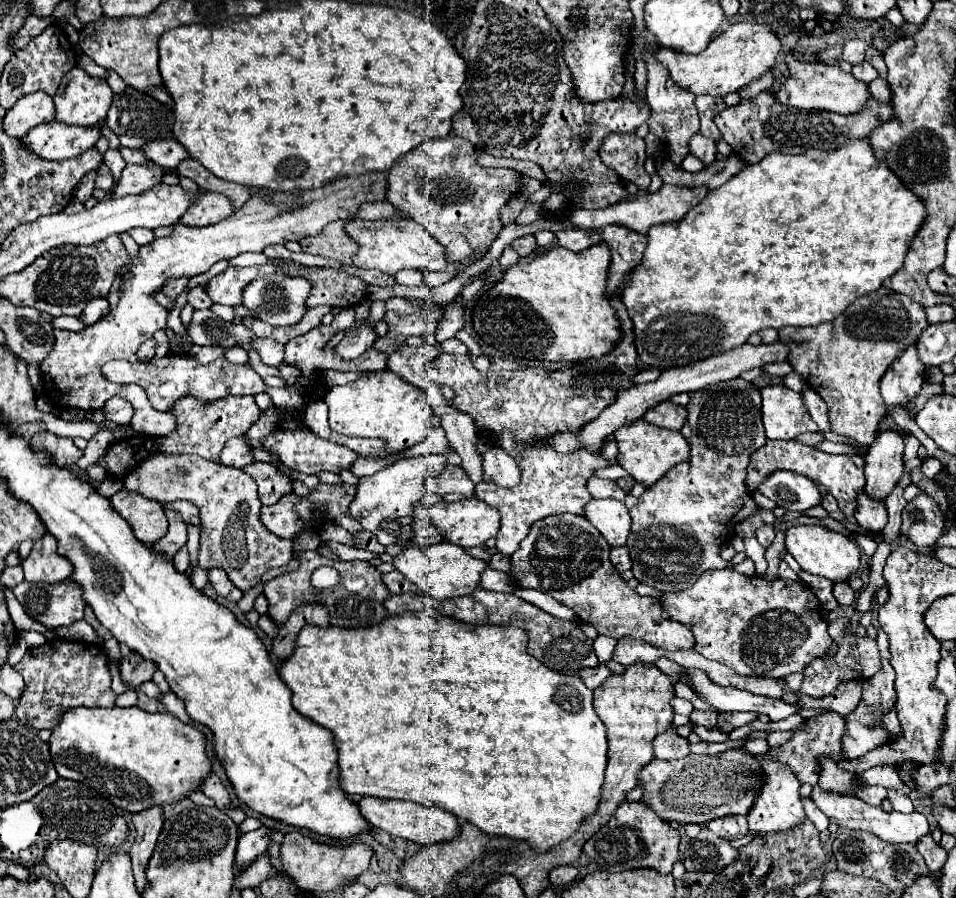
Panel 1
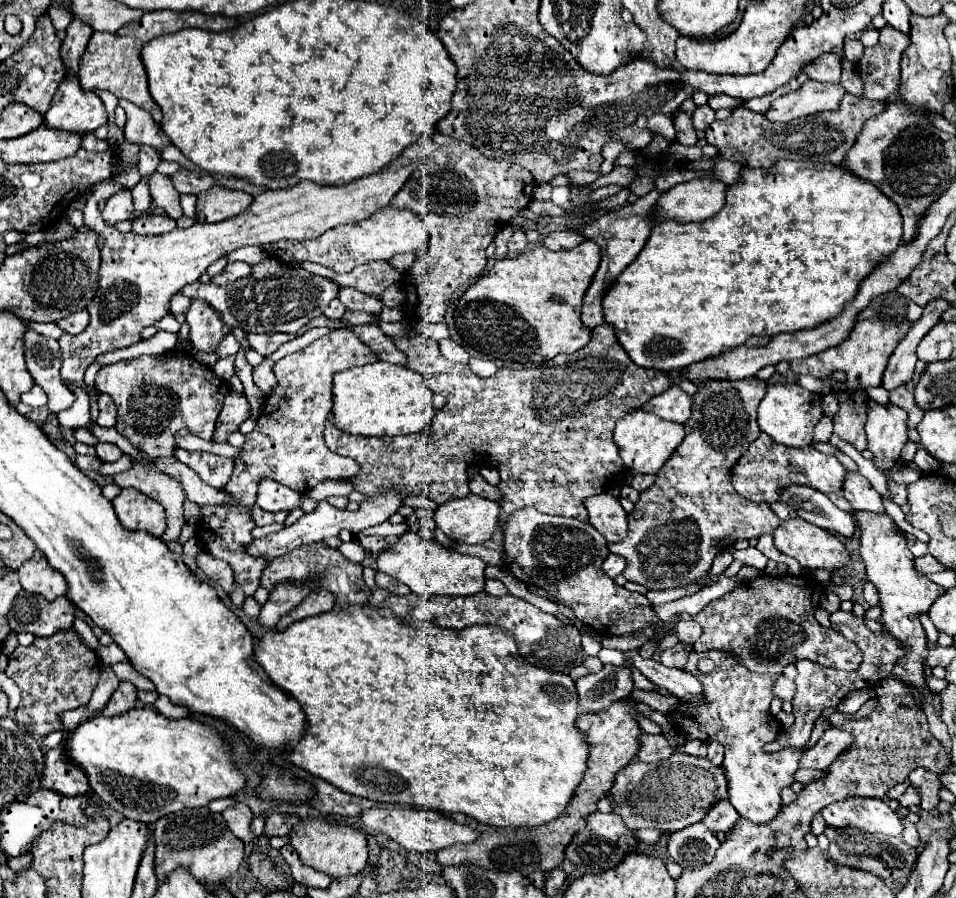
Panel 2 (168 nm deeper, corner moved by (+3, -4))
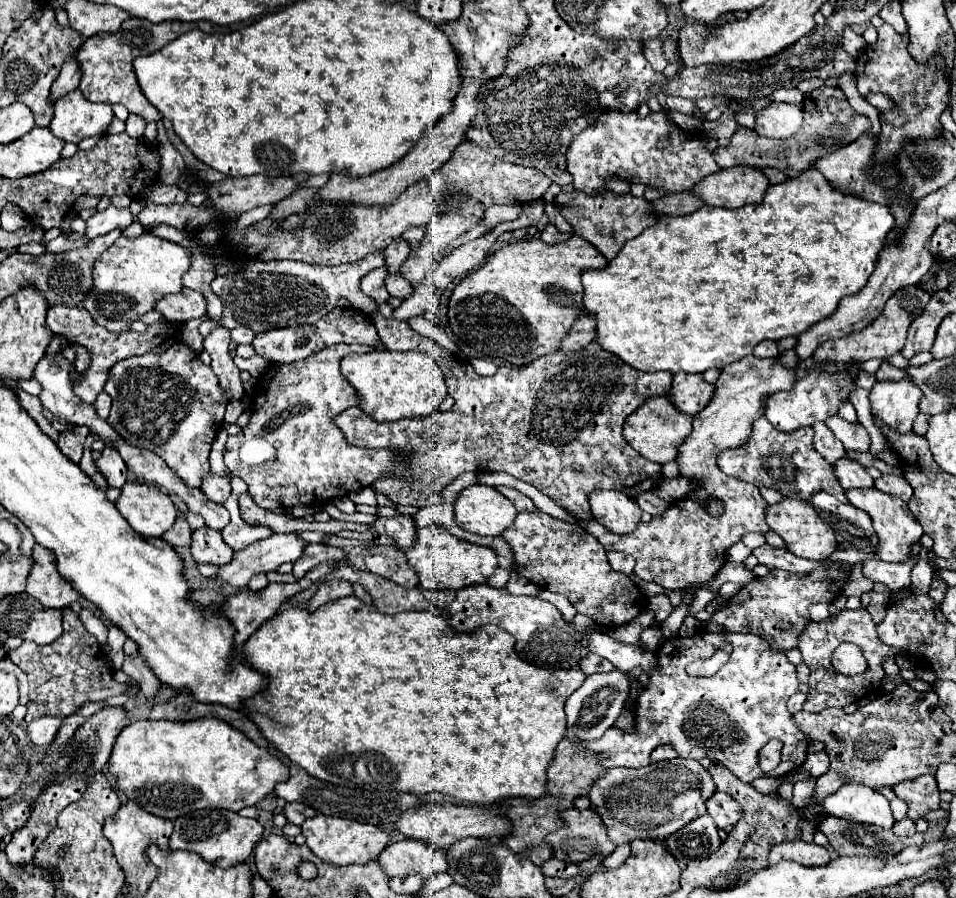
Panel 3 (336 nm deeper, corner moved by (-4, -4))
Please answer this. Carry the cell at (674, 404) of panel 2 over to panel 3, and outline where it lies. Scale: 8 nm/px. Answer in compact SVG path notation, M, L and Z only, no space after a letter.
M677 373L673 377L673 387L669 389L667 397L671 403L685 411L685 413L699 413L707 403L711 401L711 395L715 393L715 385L707 383L703 375L687 375L687 373Z

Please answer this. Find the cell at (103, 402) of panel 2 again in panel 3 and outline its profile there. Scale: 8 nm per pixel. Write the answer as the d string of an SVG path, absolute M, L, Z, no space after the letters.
M101 391L101 393L97 395L93 407L95 407L95 411L97 411L99 417L107 419L107 413L109 413L109 409L111 409L111 397L109 397L105 391Z

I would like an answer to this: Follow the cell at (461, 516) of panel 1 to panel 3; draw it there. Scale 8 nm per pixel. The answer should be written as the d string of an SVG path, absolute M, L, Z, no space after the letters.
M475 483L455 501L455 521L477 535L501 535L517 517L515 505L495 487Z

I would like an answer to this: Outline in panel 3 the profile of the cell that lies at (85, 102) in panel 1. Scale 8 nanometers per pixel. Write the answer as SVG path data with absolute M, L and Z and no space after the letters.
M79 89L61 97L55 103L51 133L65 143L79 143L85 137L103 135L113 119L113 109L107 103L91 103Z

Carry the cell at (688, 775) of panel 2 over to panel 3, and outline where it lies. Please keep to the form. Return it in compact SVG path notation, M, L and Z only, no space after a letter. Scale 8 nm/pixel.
M677 757L643 769L609 769L591 785L587 797L591 811L601 817L609 839L615 845L623 845L633 839L667 839L695 817L707 813L705 801L711 793L715 793L711 775L697 761Z

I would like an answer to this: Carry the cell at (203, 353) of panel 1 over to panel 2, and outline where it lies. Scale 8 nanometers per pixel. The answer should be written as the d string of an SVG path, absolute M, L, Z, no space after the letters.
M230 333L230 335L226 335L226 337L222 339L222 343L218 345L218 349L216 349L214 353L216 353L220 359L224 359L224 357L228 357L228 355L236 355L238 349L240 349L240 343L238 343L236 337Z

